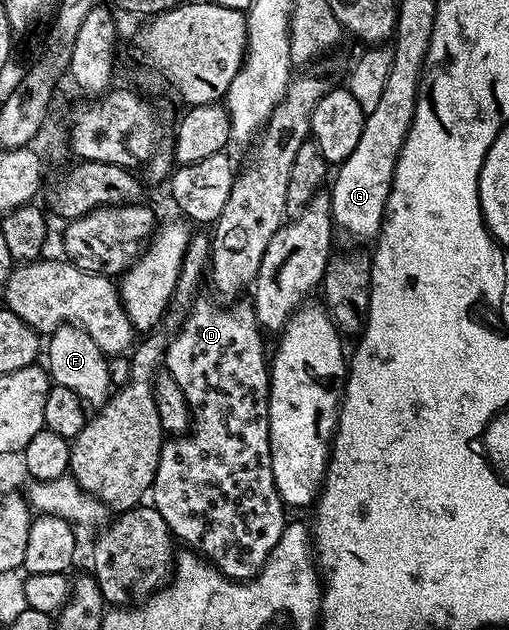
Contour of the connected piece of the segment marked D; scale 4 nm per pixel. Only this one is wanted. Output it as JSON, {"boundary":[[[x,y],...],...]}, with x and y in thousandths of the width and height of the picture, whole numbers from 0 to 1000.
{"boundary":[[[403,468],[389,470],[324,557],[322,584],[344,595],[344,608],[367,627],[375,686],[318,705],[297,800],[320,817],[334,846],[354,863],[356,859],[363,863],[358,867],[365,873],[401,884],[440,916],[489,922],[513,908],[564,832],[564,803],[552,797],[532,754],[525,554],[521,560],[513,543],[517,524],[505,513],[495,476],[468,475],[448,487],[418,478],[409,478]]]}

